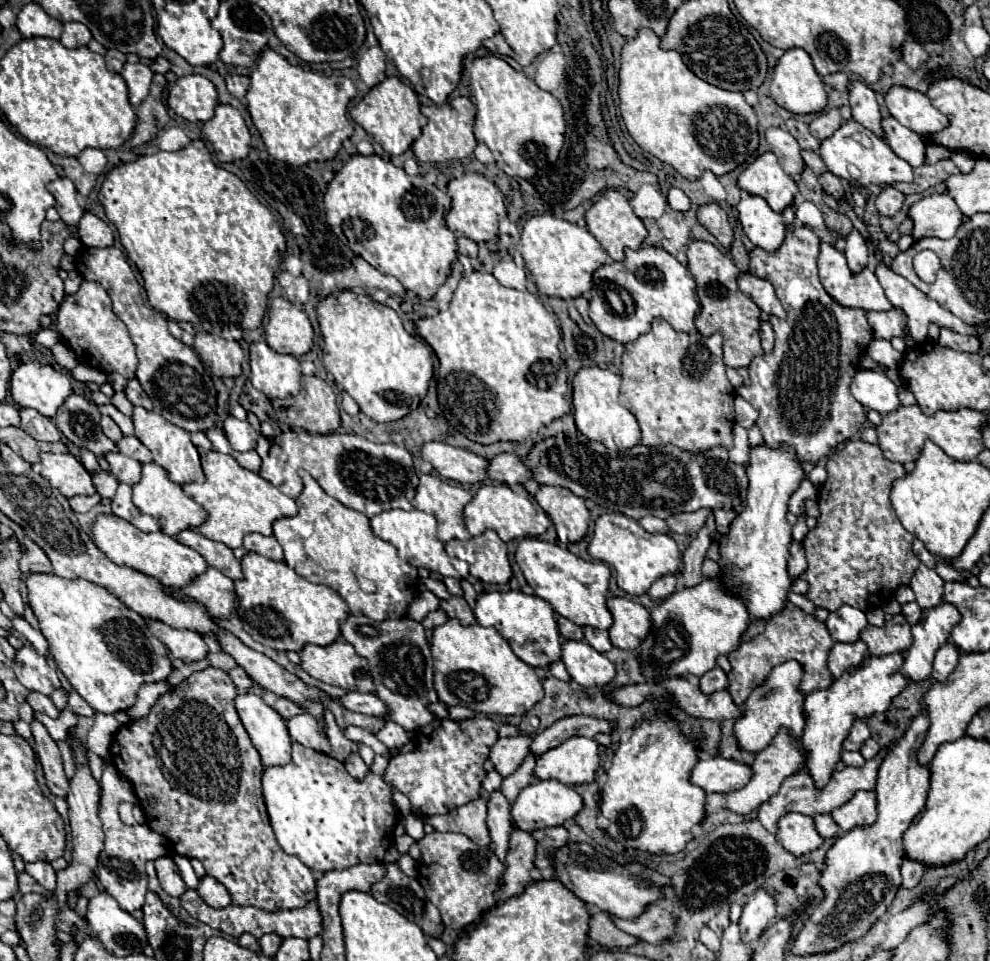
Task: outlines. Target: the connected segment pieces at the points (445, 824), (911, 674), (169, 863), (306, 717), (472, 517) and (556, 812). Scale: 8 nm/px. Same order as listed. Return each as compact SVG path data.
M478 798L470 804L464 804L444 816L428 816L426 824L434 826L438 832L460 832L474 840L476 844L488 846L488 826L486 826L486 798Z
M942 602L924 610L922 618L912 626L914 642L906 650L902 674L914 682L928 680L932 674L932 662L936 650L948 642L954 624L958 624L960 612L950 602Z
M162 856L162 858L158 858L154 864L156 864L158 880L160 880L160 886L164 888L164 892L170 894L170 896L180 898L180 896L186 892L186 884L184 884L184 880L180 878L180 872L178 872L174 860L168 858L168 856Z
M300 714L300 716L292 716L286 720L286 728L292 740L328 754L330 752L330 742L326 738L326 734L320 732L320 724L316 722L314 716L310 714Z
M484 484L472 498L472 502L464 508L464 522L472 536L480 536L484 530L494 530L504 542L524 536L542 536L552 524L548 514L538 506L534 506L526 496L518 496L506 484Z
M538 780L528 784L510 806L514 826L524 832L534 832L546 826L562 826L566 820L574 818L580 810L582 810L580 794L572 786L566 786L558 780Z

